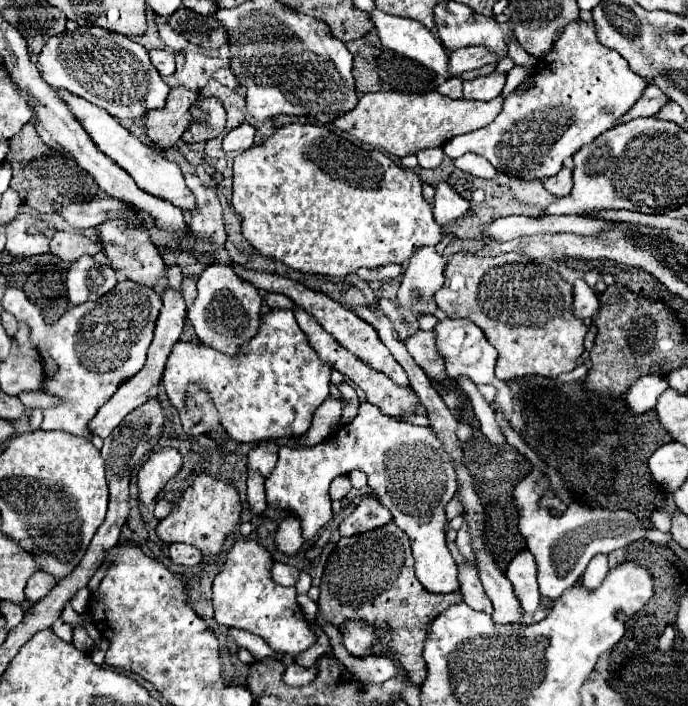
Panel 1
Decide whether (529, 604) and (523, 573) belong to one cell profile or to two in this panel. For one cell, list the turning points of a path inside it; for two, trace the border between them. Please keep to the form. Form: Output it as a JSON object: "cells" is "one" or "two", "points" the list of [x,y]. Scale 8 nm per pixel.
{"cells":"one","points":[[531,594]]}

